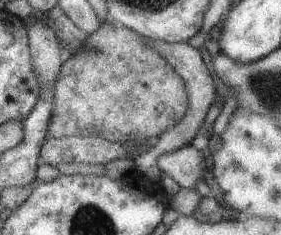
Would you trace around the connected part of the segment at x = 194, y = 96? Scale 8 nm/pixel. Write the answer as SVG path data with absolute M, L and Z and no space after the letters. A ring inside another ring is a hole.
M143 38L143 43L147 43L147 47L151 47L153 51L157 51L157 55L161 55L161 57L175 69L175 72L183 79L187 95L187 108L181 120L176 125L165 129L165 131L157 137L157 140L154 141L154 145L150 147L149 150L133 158L136 173L143 175L145 179L151 179L152 182L157 184L162 177L161 173L156 172L155 159L157 159L157 155L171 153L181 147L189 145L203 124L209 107L213 105L215 101L216 90L212 81L213 73L206 62L203 50L193 49L187 42L167 43Z

